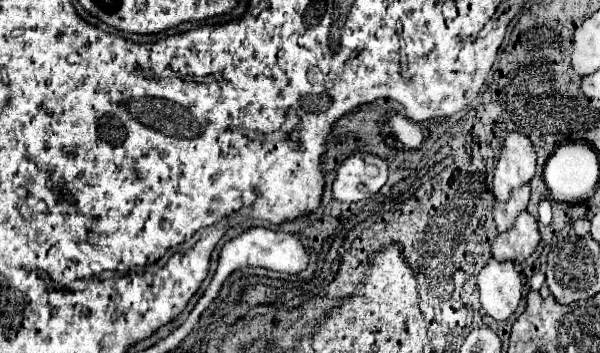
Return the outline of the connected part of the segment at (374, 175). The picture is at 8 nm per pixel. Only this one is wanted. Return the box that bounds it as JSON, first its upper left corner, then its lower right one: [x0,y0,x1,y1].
[332,152,388,202]

